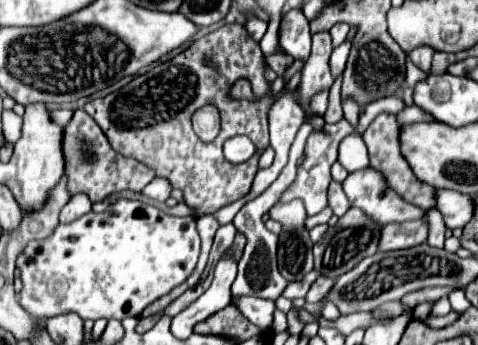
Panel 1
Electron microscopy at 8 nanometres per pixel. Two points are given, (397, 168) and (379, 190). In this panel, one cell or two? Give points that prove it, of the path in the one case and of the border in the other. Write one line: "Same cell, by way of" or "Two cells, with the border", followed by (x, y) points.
Two cells, with the border (370, 166), (376, 170), (381, 170), (387, 175), (387, 183), (391, 189), (400, 193), (413, 205), (426, 210)

